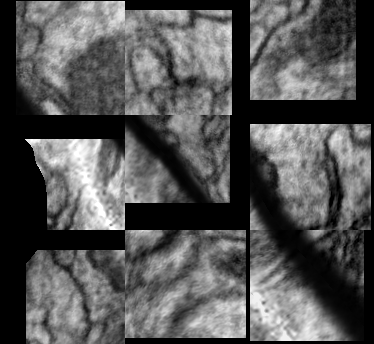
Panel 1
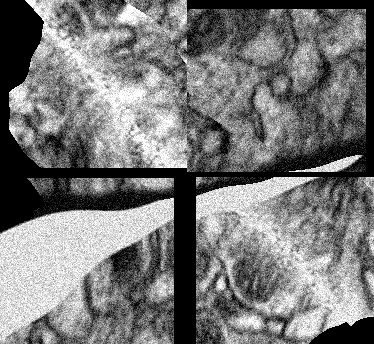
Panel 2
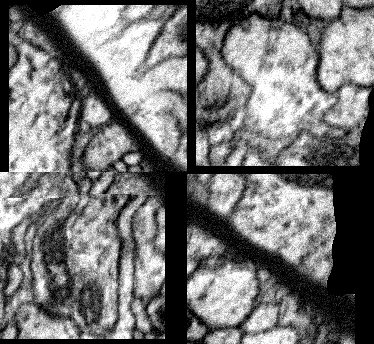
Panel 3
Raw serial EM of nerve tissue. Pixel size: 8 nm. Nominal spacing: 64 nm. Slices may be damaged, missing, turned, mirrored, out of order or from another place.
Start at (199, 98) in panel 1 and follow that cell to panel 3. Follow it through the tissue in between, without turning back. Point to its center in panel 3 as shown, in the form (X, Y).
(355, 104)

